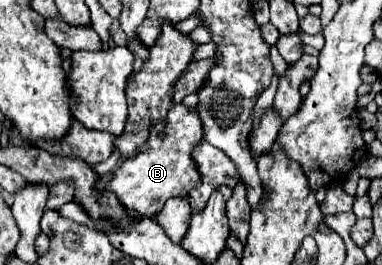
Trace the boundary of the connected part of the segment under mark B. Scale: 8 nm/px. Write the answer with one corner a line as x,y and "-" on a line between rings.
174,105
166,117
166,135
160,137
156,131
150,131
146,147
142,147
138,155
122,161
106,191
116,193
126,209
154,217
170,197
186,197
200,185
200,171
196,169
196,161
192,161
192,149
196,149
202,139
202,121
196,107

